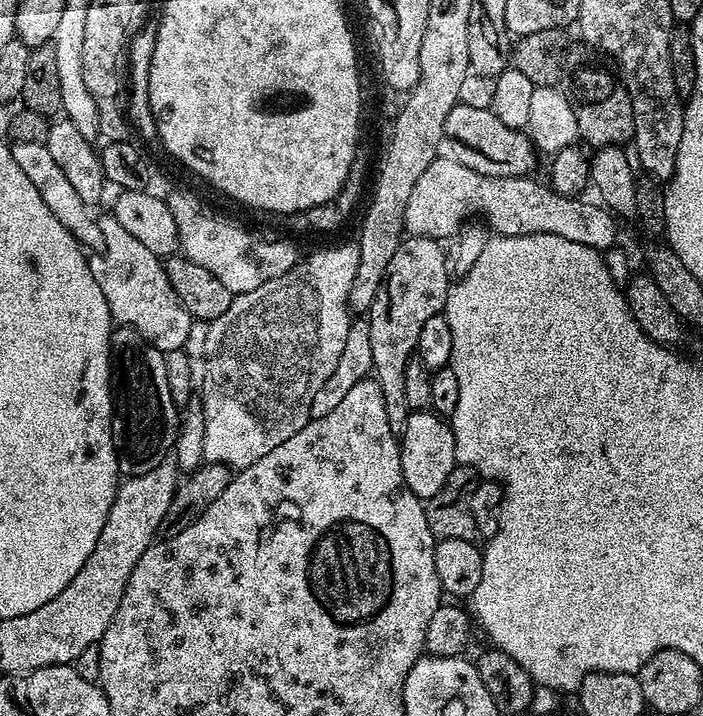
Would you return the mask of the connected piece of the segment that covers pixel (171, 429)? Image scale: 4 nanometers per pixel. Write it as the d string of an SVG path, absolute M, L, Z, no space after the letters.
M123 326L113 327L110 338L110 358L112 360L112 398L114 411L112 414L112 437L116 443L116 461L120 467L121 477L141 476L163 460L173 455L176 437L180 430L181 413L174 398L170 398L170 385L166 382L166 362L164 353L159 352L138 330Z

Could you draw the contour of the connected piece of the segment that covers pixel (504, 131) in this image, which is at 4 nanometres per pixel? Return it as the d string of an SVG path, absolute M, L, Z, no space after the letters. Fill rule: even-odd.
M461 102L450 110L444 127L444 150L452 160L488 177L518 177L531 173L536 158L527 133L506 126L489 107Z

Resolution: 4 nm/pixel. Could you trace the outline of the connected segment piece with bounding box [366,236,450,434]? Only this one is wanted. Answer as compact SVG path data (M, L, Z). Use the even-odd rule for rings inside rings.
M408 236L401 239L398 250L394 250L394 258L390 258L390 266L386 266L382 286L366 314L370 326L370 351L374 354L371 375L378 382L378 386L382 386L386 418L390 418L390 430L397 434L406 426L410 411L406 402L406 366L414 358L418 334L422 334L422 325L429 318L443 313L444 304L448 300L450 279L448 280L448 260L444 257L444 247L441 241L431 240L429 236Z

